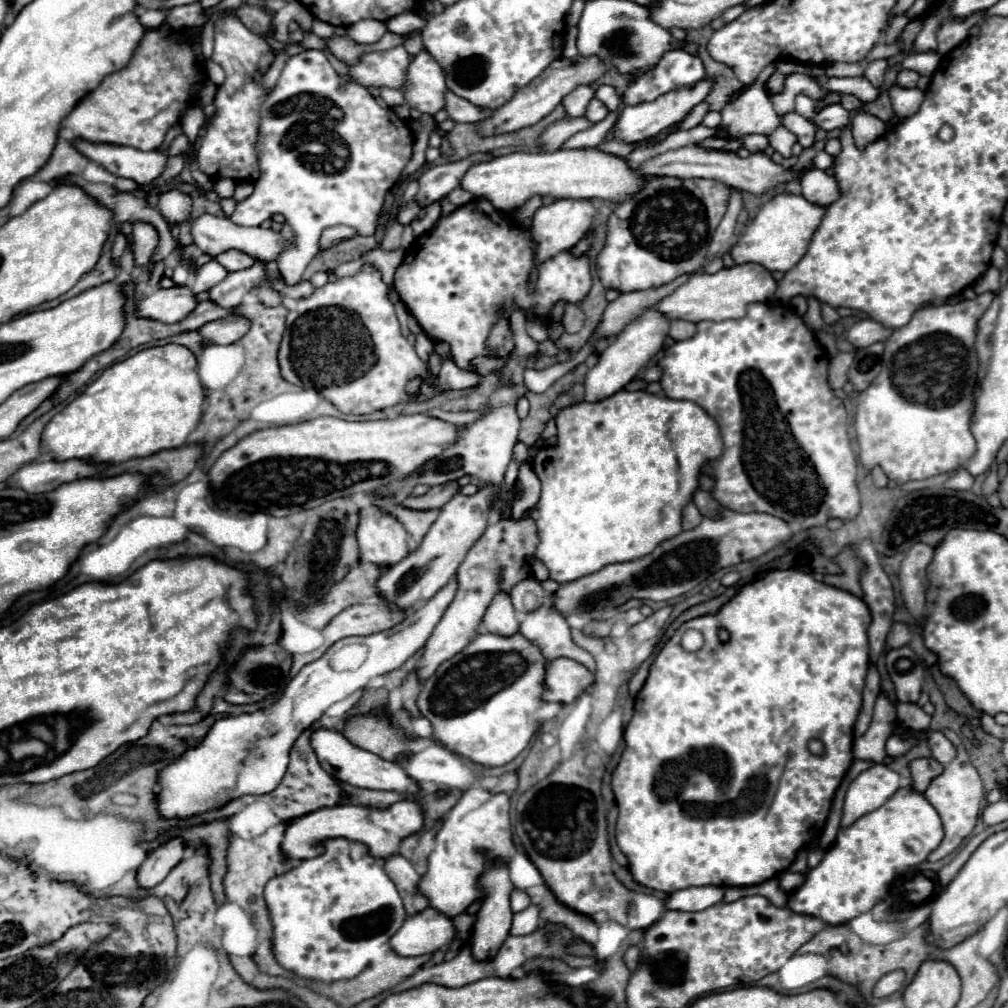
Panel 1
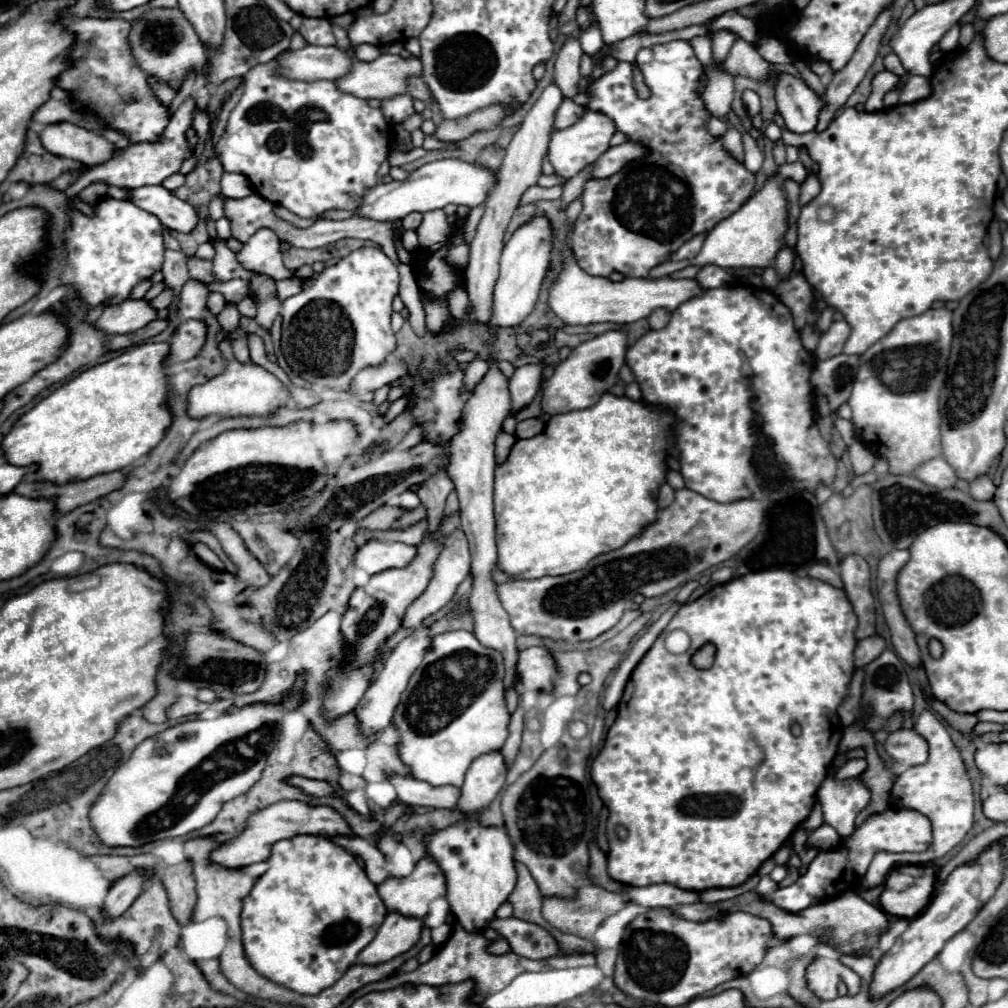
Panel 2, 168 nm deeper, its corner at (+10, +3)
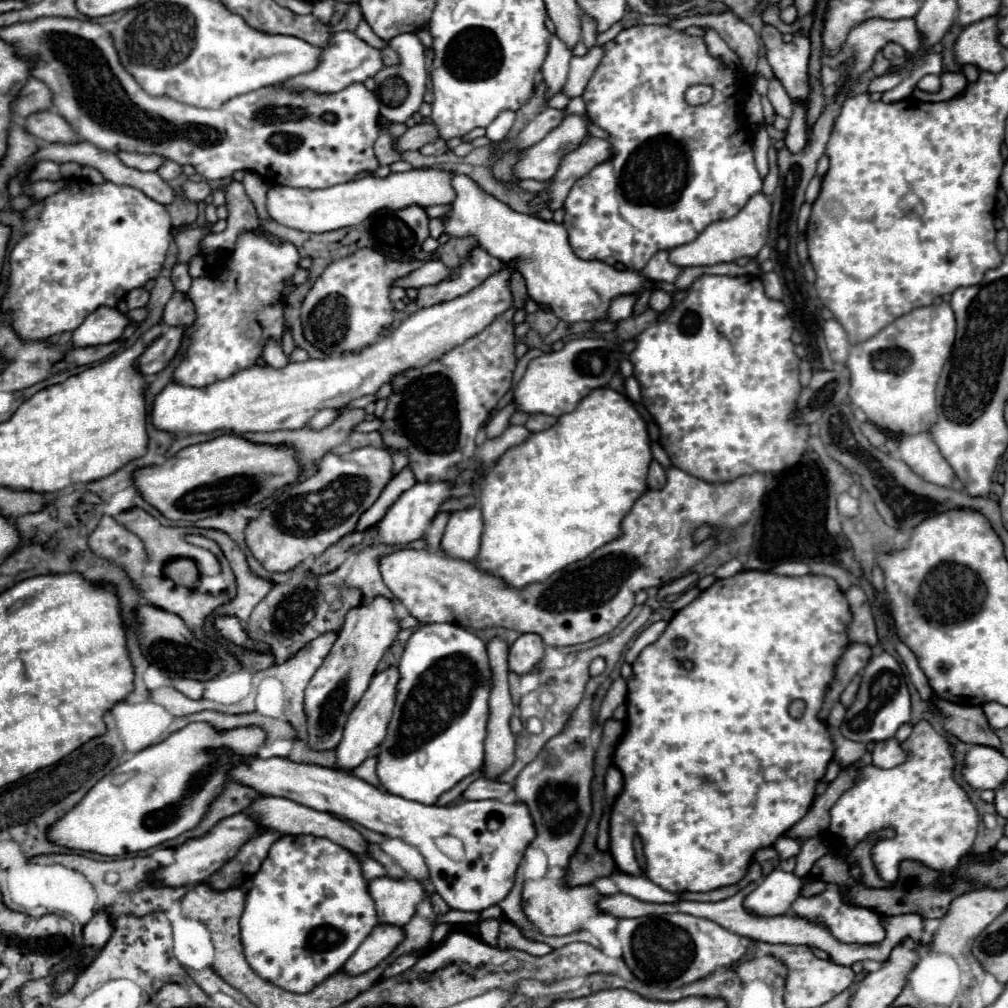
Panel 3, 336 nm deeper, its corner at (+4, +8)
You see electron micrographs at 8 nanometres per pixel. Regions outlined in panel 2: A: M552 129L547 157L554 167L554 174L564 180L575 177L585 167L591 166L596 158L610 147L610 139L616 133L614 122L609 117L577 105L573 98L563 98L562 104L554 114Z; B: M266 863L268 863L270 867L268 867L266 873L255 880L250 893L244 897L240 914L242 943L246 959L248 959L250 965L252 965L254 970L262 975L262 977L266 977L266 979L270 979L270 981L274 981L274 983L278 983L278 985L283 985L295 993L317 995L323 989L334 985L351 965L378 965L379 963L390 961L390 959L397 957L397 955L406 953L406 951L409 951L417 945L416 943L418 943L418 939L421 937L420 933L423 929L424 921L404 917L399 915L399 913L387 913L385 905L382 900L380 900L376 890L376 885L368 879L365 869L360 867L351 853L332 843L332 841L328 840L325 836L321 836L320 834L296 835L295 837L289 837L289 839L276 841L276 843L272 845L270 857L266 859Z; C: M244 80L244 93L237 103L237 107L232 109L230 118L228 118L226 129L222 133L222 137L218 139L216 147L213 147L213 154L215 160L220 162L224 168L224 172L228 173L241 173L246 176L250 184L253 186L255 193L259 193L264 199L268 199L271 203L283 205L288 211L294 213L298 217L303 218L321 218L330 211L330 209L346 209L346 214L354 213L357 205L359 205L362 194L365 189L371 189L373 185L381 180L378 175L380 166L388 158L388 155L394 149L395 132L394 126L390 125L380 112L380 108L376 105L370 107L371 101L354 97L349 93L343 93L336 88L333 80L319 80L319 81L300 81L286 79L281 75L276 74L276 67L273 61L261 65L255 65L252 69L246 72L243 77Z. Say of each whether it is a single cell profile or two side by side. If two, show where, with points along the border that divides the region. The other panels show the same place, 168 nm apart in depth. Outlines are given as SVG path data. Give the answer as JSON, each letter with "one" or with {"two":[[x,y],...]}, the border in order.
{"A":{"two":[[586,109],[572,124],[553,132]]},"B":{"two":[[387,913],[374,936],[357,955],[356,963]]},"C":"one"}

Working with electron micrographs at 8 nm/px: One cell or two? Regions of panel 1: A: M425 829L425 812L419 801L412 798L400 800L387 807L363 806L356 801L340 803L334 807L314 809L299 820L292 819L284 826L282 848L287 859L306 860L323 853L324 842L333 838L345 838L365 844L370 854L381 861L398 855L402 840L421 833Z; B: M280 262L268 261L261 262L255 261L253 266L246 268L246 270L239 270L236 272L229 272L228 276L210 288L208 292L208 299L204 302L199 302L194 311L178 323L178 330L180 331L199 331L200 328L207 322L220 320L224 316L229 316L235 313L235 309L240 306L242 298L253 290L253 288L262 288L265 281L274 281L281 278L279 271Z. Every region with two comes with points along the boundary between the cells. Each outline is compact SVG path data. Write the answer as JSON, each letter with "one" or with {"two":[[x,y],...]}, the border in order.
{"A":"one","B":{"two":[[208,298],[221,307],[234,309]]}}

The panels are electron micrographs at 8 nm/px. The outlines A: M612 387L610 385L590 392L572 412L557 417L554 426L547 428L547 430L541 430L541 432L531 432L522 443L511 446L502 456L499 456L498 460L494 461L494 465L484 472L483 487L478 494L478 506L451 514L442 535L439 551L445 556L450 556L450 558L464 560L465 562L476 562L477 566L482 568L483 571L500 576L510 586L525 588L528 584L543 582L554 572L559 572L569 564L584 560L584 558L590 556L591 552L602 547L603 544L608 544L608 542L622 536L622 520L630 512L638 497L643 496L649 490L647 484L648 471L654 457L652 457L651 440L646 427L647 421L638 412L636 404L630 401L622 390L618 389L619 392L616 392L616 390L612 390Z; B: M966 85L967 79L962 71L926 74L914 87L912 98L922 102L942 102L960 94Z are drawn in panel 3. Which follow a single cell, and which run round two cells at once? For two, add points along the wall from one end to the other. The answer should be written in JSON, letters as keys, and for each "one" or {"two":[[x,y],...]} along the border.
{"A":{"two":[[478,506],[482,517],[482,533],[476,561]]},"B":{"two":[[941,75],[940,86],[935,91],[925,91],[916,87]]}}

